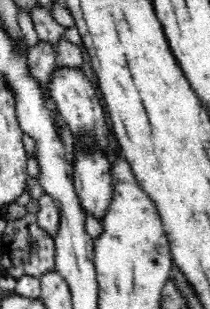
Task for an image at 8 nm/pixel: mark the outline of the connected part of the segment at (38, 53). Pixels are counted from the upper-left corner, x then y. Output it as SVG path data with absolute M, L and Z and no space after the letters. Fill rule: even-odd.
M41 41L36 47L30 48L25 53L25 64L27 65L27 75L38 84L42 92L44 102L46 102L46 110L52 116L55 125L59 126L61 119L58 107L50 94L50 81L59 67L55 57L56 54L52 50L52 46Z

